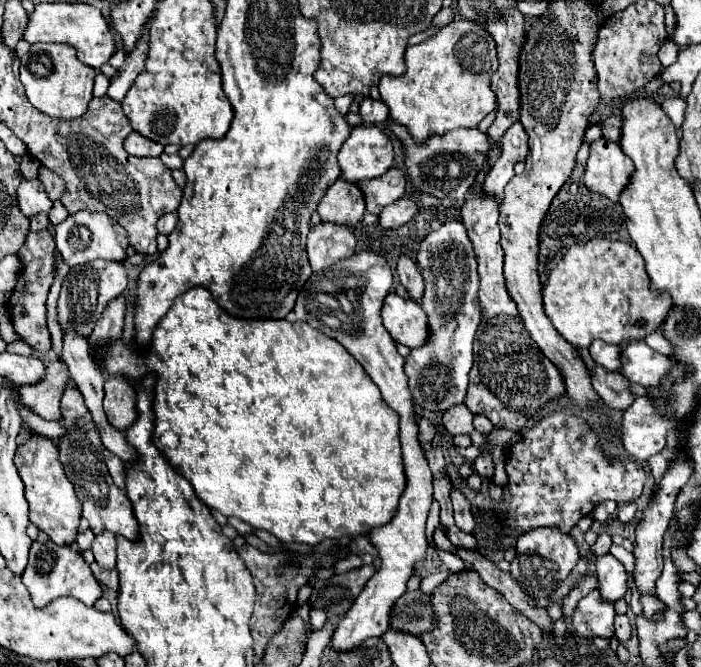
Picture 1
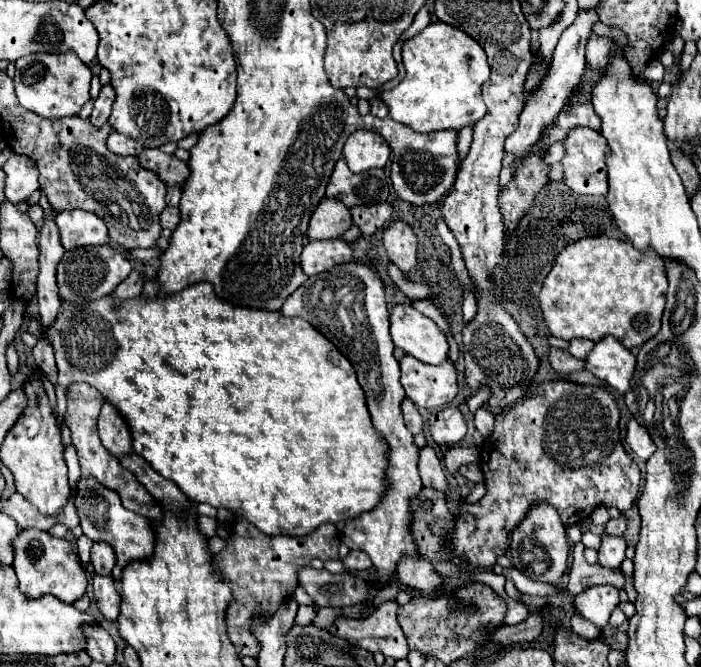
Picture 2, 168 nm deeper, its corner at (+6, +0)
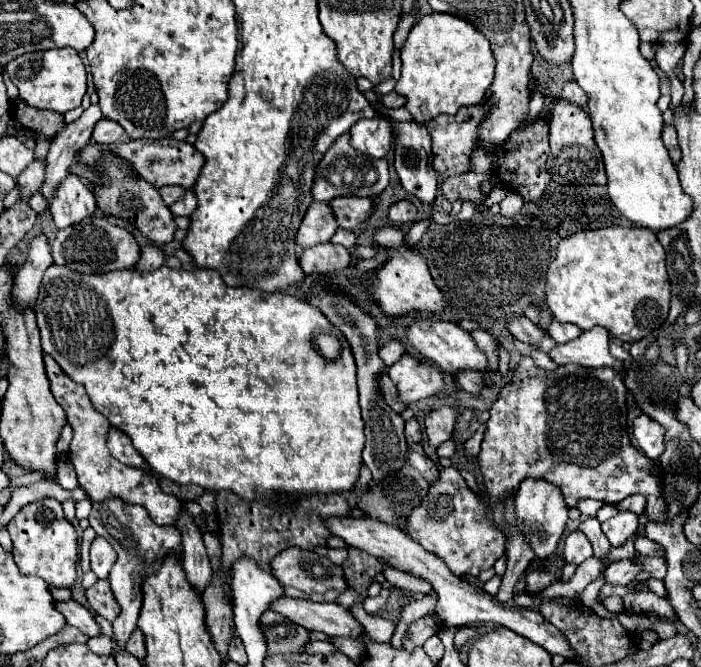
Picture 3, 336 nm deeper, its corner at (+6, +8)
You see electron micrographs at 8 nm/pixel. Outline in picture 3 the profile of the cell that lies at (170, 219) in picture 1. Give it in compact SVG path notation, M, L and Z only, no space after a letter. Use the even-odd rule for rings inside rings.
M186 190L184 196L180 200L176 200L176 204L172 204L170 212L174 216L190 216L194 212L194 208L196 208L196 196L192 190Z

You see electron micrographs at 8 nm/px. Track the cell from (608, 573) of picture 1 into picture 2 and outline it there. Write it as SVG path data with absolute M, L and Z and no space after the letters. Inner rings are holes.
M602 532L602 546L598 550L598 562L606 568L620 568L626 552L624 536L610 536Z

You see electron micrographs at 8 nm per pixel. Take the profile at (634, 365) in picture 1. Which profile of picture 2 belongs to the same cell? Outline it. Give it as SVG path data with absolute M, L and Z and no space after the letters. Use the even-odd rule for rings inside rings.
M604 336L594 344L592 352L584 358L584 368L600 378L610 388L624 394L630 388L630 378L634 374L634 354L624 348L614 336Z

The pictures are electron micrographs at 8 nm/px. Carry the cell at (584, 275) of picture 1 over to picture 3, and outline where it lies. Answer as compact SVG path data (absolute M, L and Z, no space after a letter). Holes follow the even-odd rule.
M608 226L566 236L546 274L546 306L560 322L576 324L582 330L604 326L622 342L636 342L654 332L670 308L666 254L656 232Z

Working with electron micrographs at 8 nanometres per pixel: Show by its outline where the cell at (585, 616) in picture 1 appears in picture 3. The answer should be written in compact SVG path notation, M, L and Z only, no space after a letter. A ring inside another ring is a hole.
M620 560L620 562L610 564L604 570L604 582L612 586L626 586L634 582L638 574L640 574L640 566L632 564L632 560Z

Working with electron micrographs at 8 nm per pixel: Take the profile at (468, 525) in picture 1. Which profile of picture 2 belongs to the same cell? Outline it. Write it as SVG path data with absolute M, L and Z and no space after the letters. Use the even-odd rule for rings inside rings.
M424 446L418 450L418 472L424 486L432 486L436 490L446 492L448 482L446 482L444 468L440 464L438 454L430 446Z

